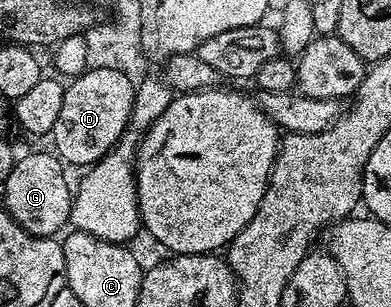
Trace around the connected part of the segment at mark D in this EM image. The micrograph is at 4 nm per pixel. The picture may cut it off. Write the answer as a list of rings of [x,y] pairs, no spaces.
[[[87,68],[66,85],[65,99],[61,101],[61,110],[57,114],[57,126],[53,126],[49,137],[50,143],[55,143],[55,155],[64,165],[98,164],[131,123],[135,90],[129,78],[113,69]]]

